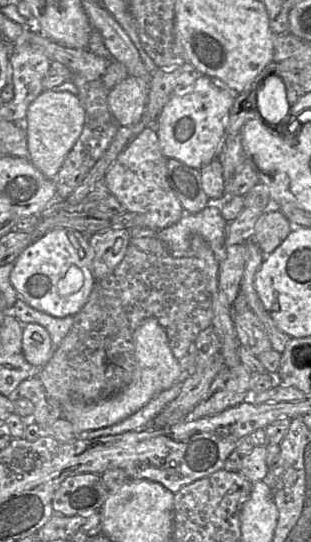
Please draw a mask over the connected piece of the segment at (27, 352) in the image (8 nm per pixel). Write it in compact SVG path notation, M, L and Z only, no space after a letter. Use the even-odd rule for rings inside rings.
M37 323L24 324L22 351L30 364L44 367L54 353L49 332Z

